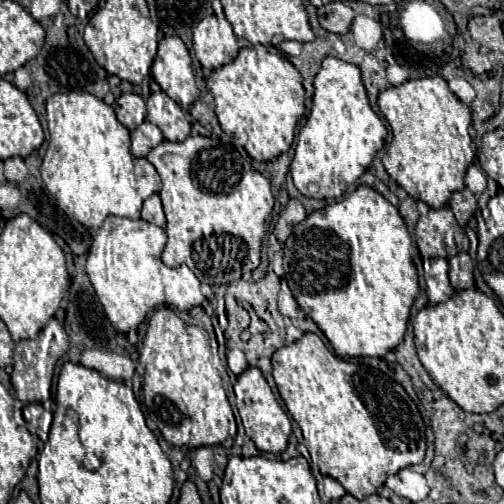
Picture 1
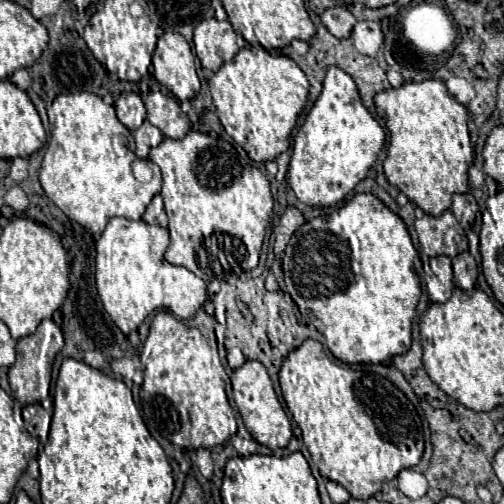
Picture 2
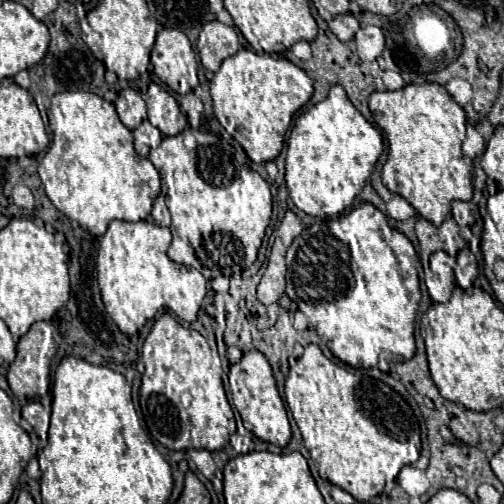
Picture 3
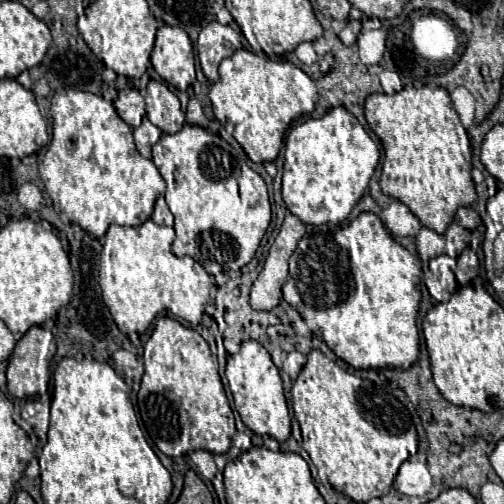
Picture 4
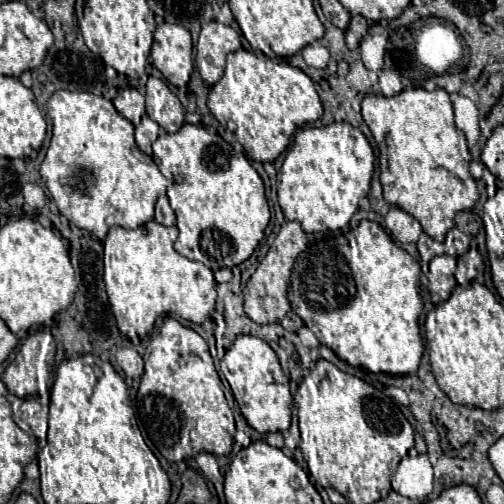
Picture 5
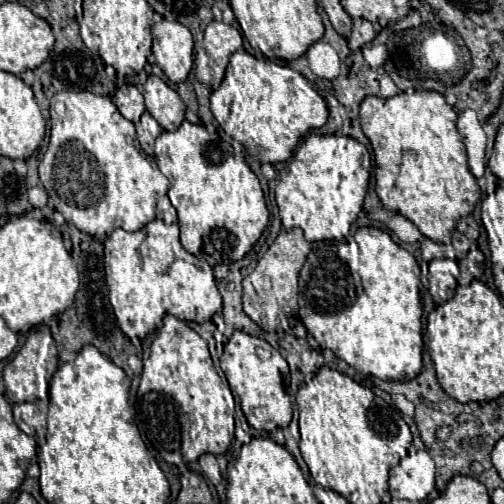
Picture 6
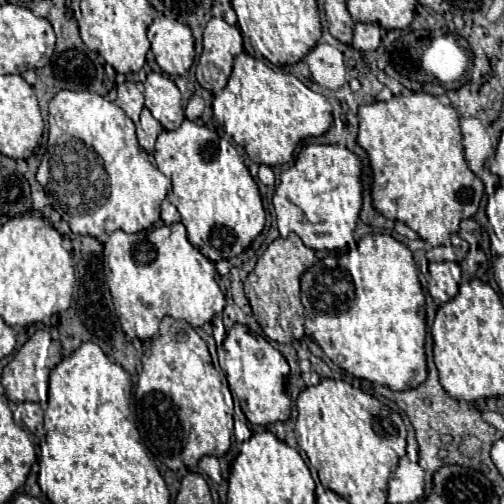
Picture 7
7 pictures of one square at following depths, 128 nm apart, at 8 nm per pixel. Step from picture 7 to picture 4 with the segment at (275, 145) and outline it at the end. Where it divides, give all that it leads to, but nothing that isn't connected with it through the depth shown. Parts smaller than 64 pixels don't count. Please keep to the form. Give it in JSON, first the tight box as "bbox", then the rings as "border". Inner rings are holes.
{"bbox":[210,48,316,162],"border":[[[246,48],[234,52],[220,64],[220,78],[210,86],[216,120],[238,140],[252,162],[272,162],[284,142],[292,120],[314,110],[316,84],[289,61],[259,56]]]}

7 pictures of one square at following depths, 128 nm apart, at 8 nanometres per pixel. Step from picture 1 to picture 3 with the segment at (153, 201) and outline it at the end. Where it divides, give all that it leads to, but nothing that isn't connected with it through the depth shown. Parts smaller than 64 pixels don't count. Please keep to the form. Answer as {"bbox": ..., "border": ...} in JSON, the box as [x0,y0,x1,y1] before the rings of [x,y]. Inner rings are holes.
{"bbox":[146,196,170,226],"border":[[[158,196],[154,200],[154,206],[152,206],[152,212],[148,214],[146,218],[150,224],[156,224],[156,226],[170,226],[170,212],[164,204],[164,196]]]}

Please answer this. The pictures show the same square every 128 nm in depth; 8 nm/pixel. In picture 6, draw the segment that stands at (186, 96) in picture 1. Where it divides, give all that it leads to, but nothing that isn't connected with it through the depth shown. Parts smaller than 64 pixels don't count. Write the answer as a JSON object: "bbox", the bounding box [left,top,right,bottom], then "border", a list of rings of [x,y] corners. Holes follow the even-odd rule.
{"bbox":[152,20,194,82],"border":[[[162,20],[152,26],[152,54],[170,82],[184,82],[194,62],[192,34],[180,22]]]}

